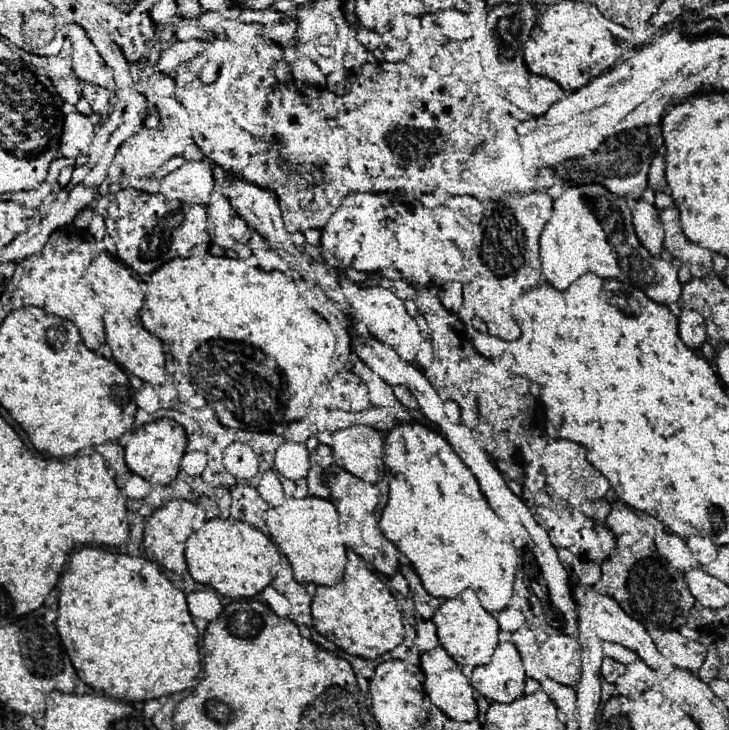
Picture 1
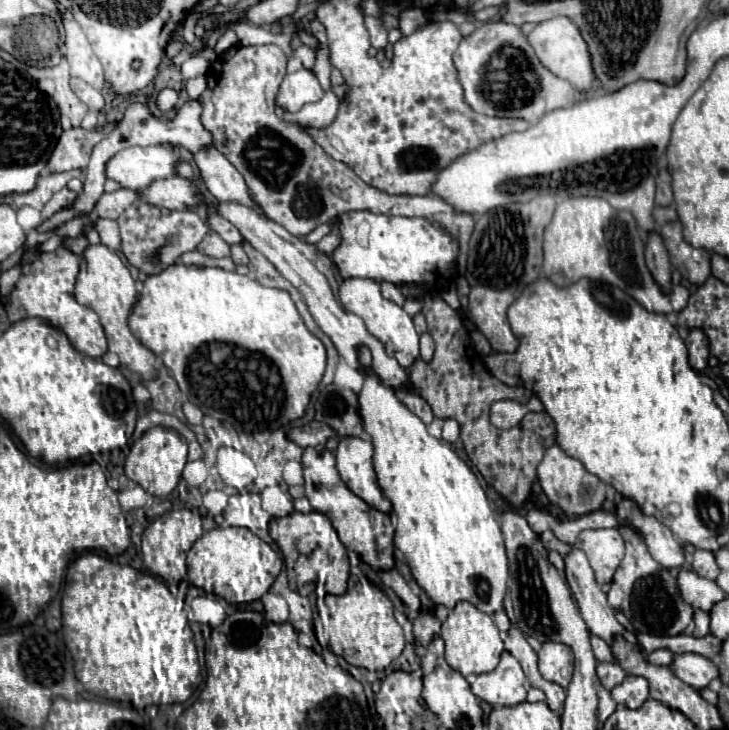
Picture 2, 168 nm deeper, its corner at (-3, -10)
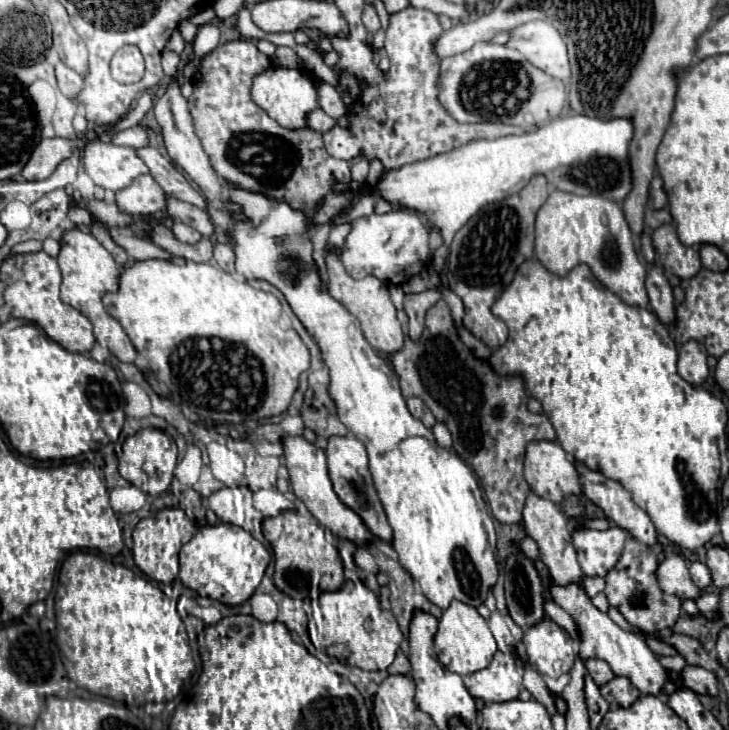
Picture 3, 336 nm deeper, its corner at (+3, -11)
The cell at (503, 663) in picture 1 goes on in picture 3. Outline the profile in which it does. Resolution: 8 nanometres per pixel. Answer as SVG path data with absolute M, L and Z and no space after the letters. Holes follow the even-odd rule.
M497 651L489 667L465 677L465 687L473 697L483 699L485 703L511 701L519 697L522 679L522 673L517 671L515 659Z

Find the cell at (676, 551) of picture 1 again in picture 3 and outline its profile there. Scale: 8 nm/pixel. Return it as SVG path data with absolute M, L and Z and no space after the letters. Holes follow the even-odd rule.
M575 463L575 465L577 465L577 471L579 471L579 475L581 475L581 483L583 483L583 487L585 487L583 495L585 495L587 499L591 499L597 507L601 507L601 509L605 511L605 517L607 517L607 519L613 519L621 529L629 531L641 545L647 545L647 547L657 545L657 529L655 529L651 517L649 517L641 507L637 507L637 503L631 499L631 493L629 493L627 489L623 489L617 481L611 481L611 479L603 477L599 471L585 469L585 467L579 465L579 463Z

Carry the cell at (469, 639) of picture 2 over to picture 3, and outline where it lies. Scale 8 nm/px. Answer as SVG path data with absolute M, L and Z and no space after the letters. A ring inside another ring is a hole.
M453 601L447 607L445 615L439 619L439 631L435 635L435 655L439 663L445 665L449 671L455 671L459 675L469 675L485 669L495 653L497 653L497 643L489 631L487 621L477 613L475 607L469 607L461 601Z

